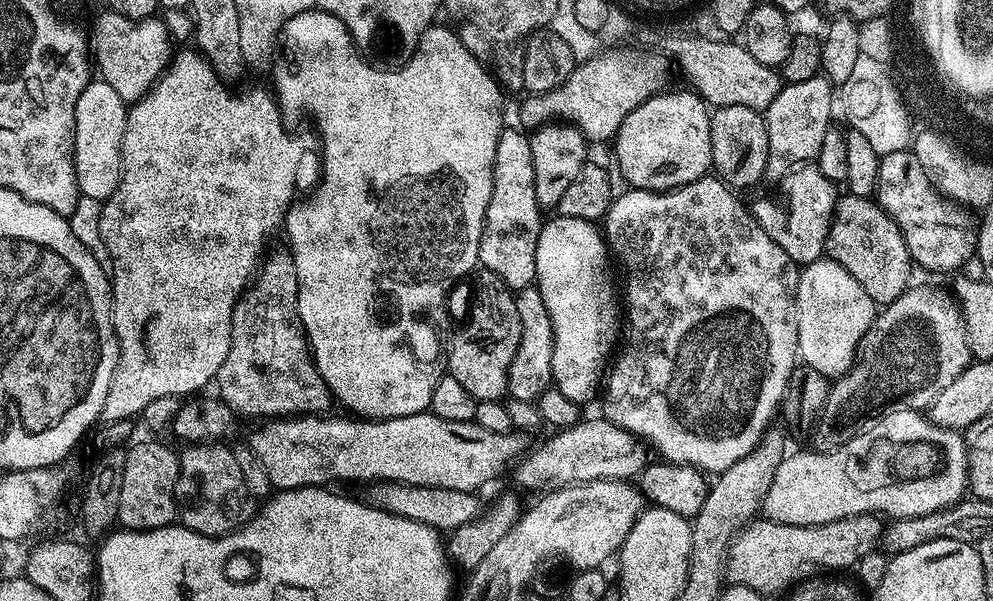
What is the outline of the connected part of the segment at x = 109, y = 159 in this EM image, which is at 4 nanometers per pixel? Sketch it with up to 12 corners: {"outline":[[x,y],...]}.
{"outline":[[99,78],[74,110],[81,197],[120,185],[126,101]]}

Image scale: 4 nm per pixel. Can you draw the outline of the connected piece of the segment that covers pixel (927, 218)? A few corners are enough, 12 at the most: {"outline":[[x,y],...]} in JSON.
{"outline":[[912,151],[881,156],[874,199],[919,267],[955,273],[977,225]]}

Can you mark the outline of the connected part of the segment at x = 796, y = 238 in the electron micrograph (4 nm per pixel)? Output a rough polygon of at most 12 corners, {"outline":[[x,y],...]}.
{"outline":[[809,162],[782,181],[781,228],[752,204],[766,234],[803,266],[825,255],[837,185]]}

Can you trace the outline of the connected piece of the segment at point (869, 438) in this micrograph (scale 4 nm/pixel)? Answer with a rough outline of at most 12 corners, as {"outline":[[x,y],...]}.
{"outline":[[883,413],[833,452],[785,455],[779,524],[902,520],[969,491],[957,429]]}

